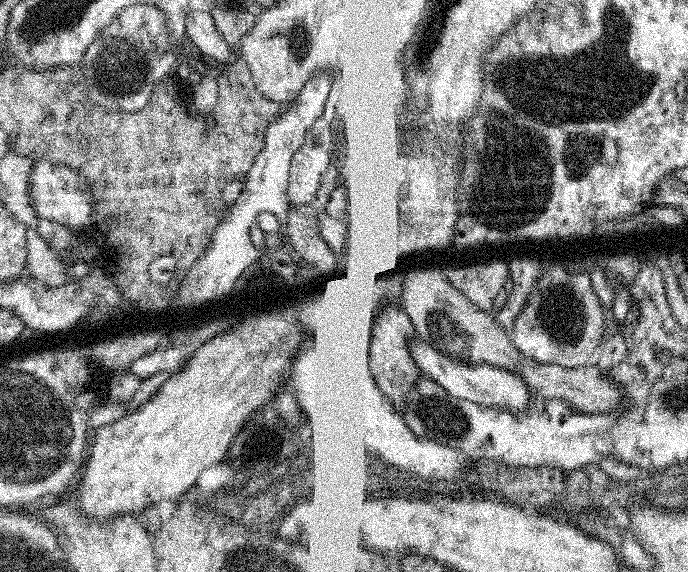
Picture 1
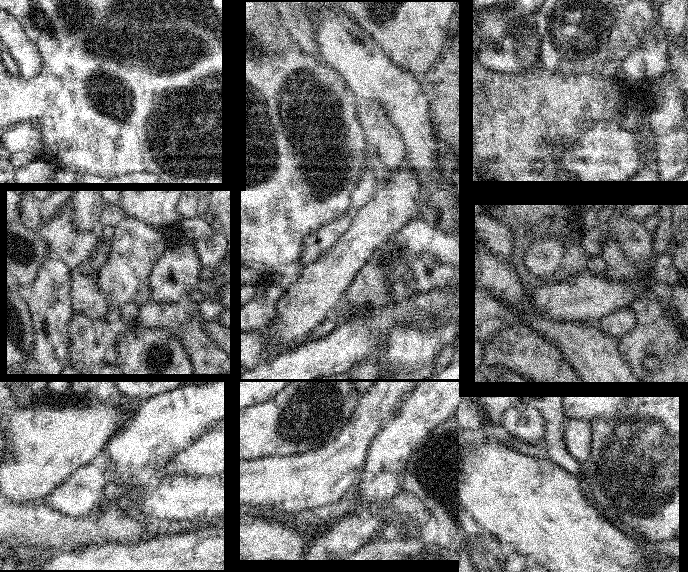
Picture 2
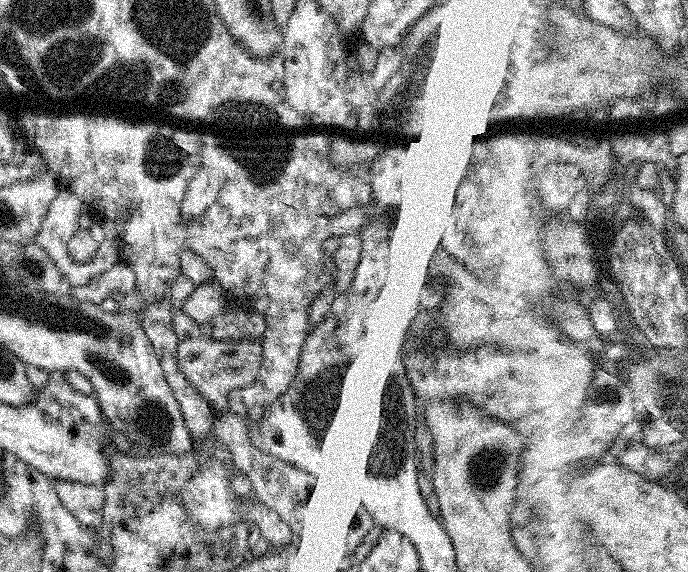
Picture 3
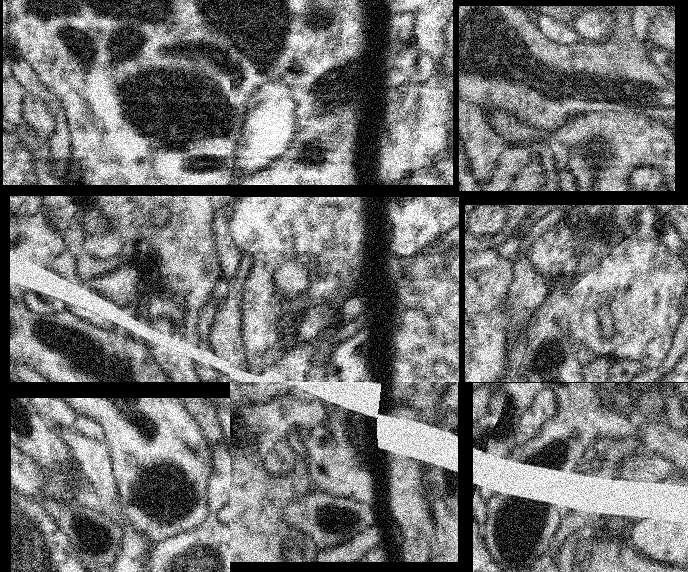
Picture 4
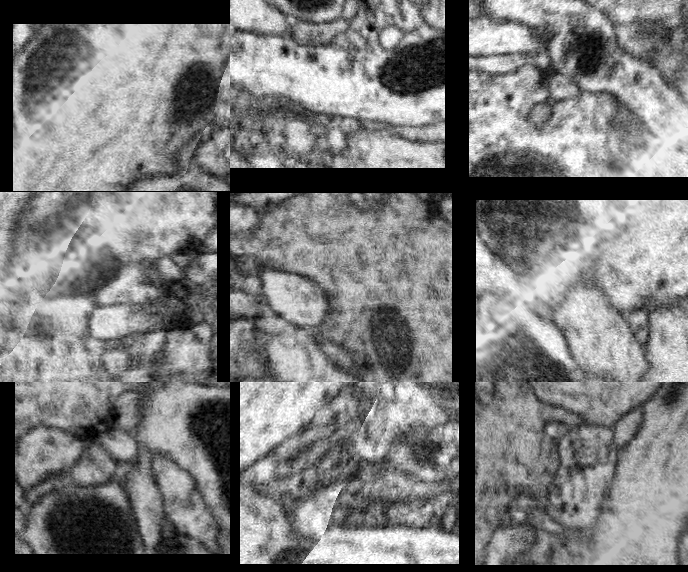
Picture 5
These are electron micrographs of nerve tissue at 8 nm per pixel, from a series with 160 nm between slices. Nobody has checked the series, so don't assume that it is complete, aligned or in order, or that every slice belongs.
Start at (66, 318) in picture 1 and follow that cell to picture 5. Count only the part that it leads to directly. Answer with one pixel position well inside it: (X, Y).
(473, 37)

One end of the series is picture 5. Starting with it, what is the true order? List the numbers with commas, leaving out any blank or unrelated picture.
5, 1, 2, 3, 4

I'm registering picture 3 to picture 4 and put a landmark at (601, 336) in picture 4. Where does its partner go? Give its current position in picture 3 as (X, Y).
(626, 330)

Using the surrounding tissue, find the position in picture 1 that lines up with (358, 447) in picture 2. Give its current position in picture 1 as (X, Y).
(380, 441)

